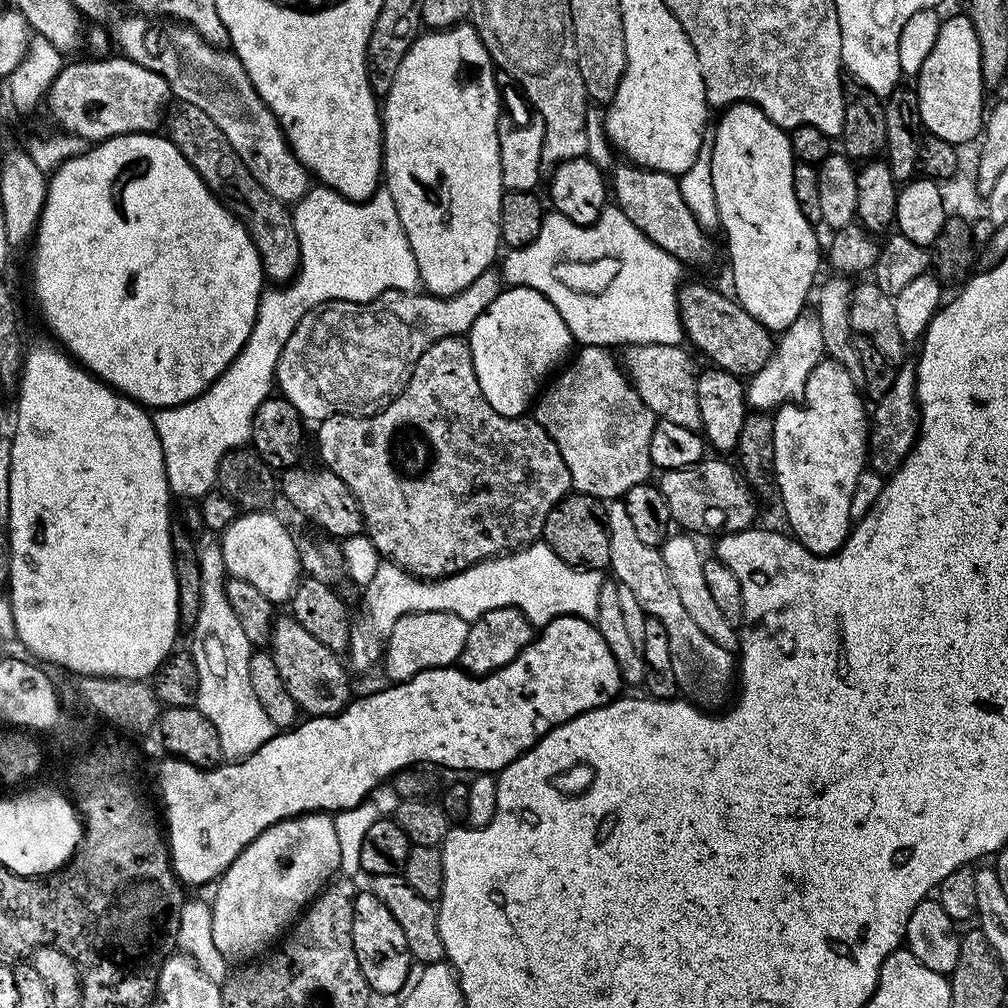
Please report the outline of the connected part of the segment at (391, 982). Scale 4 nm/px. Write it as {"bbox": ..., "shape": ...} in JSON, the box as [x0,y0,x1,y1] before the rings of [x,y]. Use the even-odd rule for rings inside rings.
{"bbox":[352,890,414,996],"shape":[[[360,890],[356,893],[352,937],[354,954],[369,989],[380,996],[392,996],[400,991],[403,993],[409,983],[408,971],[414,967],[412,951],[406,946],[406,934],[402,934],[402,926],[398,926],[394,914],[390,914],[386,902],[379,900],[371,890]]]}

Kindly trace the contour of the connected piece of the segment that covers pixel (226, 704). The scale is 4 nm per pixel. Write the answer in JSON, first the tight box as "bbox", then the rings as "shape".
{"bbox":[190,546,274,758],"shape":[[[219,546],[201,547],[199,554],[202,606],[191,629],[190,647],[192,661],[198,666],[198,707],[210,722],[214,722],[225,757],[243,758],[261,748],[274,735],[274,729],[270,718],[266,718],[266,710],[262,710],[262,702],[254,695],[254,686],[250,686],[250,658],[254,645],[246,638],[238,618],[234,618],[234,610],[230,610],[224,589],[226,573],[222,550]]]}

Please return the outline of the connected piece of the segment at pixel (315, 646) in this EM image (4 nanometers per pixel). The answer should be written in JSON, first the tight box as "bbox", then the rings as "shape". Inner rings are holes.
{"bbox":[270,614,354,717],"shape":[[[290,614],[275,617],[270,651],[274,666],[278,666],[278,674],[282,674],[282,682],[286,690],[290,690],[290,698],[294,698],[301,713],[309,717],[335,716],[353,699],[354,692],[348,689],[349,669],[345,661],[337,653],[326,650],[326,646],[322,646],[322,642],[313,638],[304,627],[298,626],[298,622]]]}

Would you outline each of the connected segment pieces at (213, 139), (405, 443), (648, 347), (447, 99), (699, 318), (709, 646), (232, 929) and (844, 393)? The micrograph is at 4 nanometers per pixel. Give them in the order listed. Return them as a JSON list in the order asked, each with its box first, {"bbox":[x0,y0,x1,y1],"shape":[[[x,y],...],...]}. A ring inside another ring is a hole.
[{"bbox":[166,103,300,282],"shape":[[[181,103],[171,109],[166,120],[166,135],[180,147],[182,158],[194,166],[204,179],[205,186],[216,199],[244,225],[260,255],[264,275],[272,282],[288,282],[300,271],[300,247],[294,230],[292,213],[285,201],[274,198],[246,168],[245,162],[234,152],[226,135],[214,124],[213,119],[194,105]]]},{"bbox":[316,336,573,580],"shape":[[[459,336],[442,338],[430,346],[418,358],[418,362],[412,367],[410,382],[393,400],[380,412],[373,416],[342,416],[330,414],[324,420],[319,421],[316,432],[316,448],[320,451],[319,463],[330,469],[346,486],[350,486],[350,494],[358,502],[364,519],[364,532],[370,538],[370,542],[379,550],[383,559],[394,562],[399,568],[405,568],[411,576],[417,576],[420,580],[440,580],[443,576],[453,576],[470,566],[480,564],[484,560],[491,560],[494,556],[503,556],[509,550],[519,550],[541,539],[544,523],[554,510],[559,500],[573,491],[570,470],[550,434],[540,425],[535,418],[523,416],[503,416],[486,402],[486,394],[482,394],[482,386],[478,386],[478,374],[474,370],[472,361],[472,348],[467,339]]]},{"bbox":[622,344,700,432],"shape":[[[633,344],[623,349],[622,367],[642,402],[657,418],[700,432],[696,397],[698,372],[692,369],[692,360],[682,349],[680,344]]]},{"bbox":[382,23,506,296],"shape":[[[471,23],[428,30],[406,50],[394,86],[382,104],[382,180],[388,196],[394,198],[396,220],[402,222],[404,237],[414,250],[420,283],[434,296],[453,296],[466,290],[474,278],[495,265],[496,251],[502,248],[500,207],[506,189],[498,150],[502,97],[496,85],[497,71]]]},{"bbox":[678,283,774,378],"shape":[[[685,283],[678,298],[680,321],[687,343],[692,343],[708,359],[709,365],[741,378],[751,378],[771,358],[774,336],[740,305],[739,300],[728,296],[708,284]]]},{"bbox":[606,498,738,706],"shape":[[[617,498],[607,505],[606,515],[608,518],[608,533],[610,534],[610,572],[619,583],[625,584],[638,598],[638,606],[642,606],[645,616],[658,618],[662,626],[666,626],[666,635],[670,637],[670,662],[674,662],[674,678],[677,689],[689,701],[700,706],[708,704],[720,704],[728,696],[728,691],[733,691],[734,681],[738,676],[738,664],[733,653],[729,649],[718,646],[714,638],[706,638],[702,634],[701,628],[690,618],[690,613],[682,607],[682,601],[678,599],[678,590],[674,590],[674,582],[670,582],[670,574],[666,574],[666,562],[662,562],[660,548],[646,546],[646,542],[641,542],[634,525],[626,515],[626,506],[623,499]]]},{"bbox":[211,812,340,962],"shape":[[[310,812],[278,821],[261,836],[254,838],[254,842],[250,842],[250,846],[246,846],[242,854],[234,858],[232,865],[220,877],[215,885],[216,900],[211,901],[214,946],[222,950],[229,962],[251,961],[259,957],[269,946],[275,945],[285,935],[289,925],[339,873],[336,871],[340,868],[340,832],[332,820],[335,819],[323,812]]]},{"bbox":[774,358,870,556],"shape":[[[827,358],[806,378],[802,402],[789,402],[775,409],[774,426],[774,488],[780,491],[780,504],[788,519],[791,535],[806,550],[816,556],[830,556],[844,545],[854,521],[850,518],[850,498],[858,474],[866,470],[870,416],[864,412],[865,397],[841,364]]]}]

